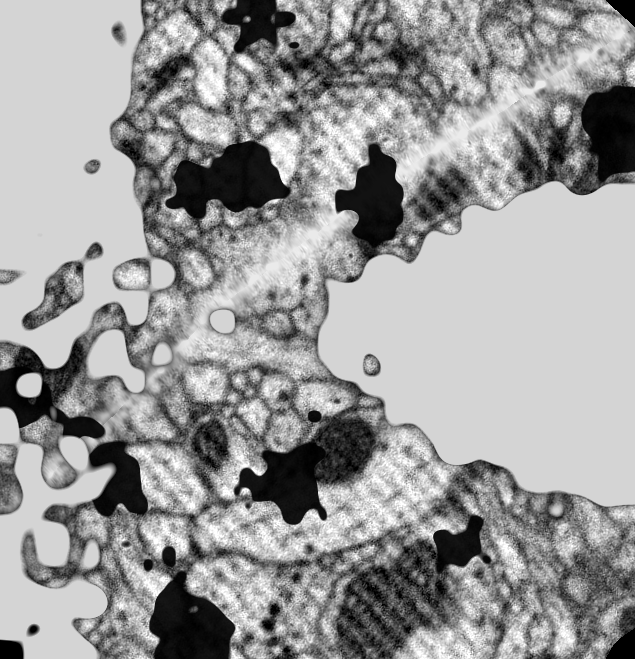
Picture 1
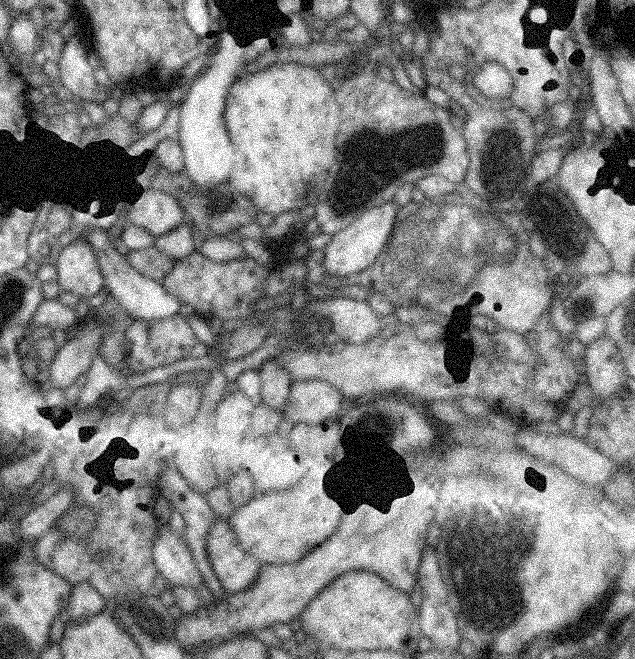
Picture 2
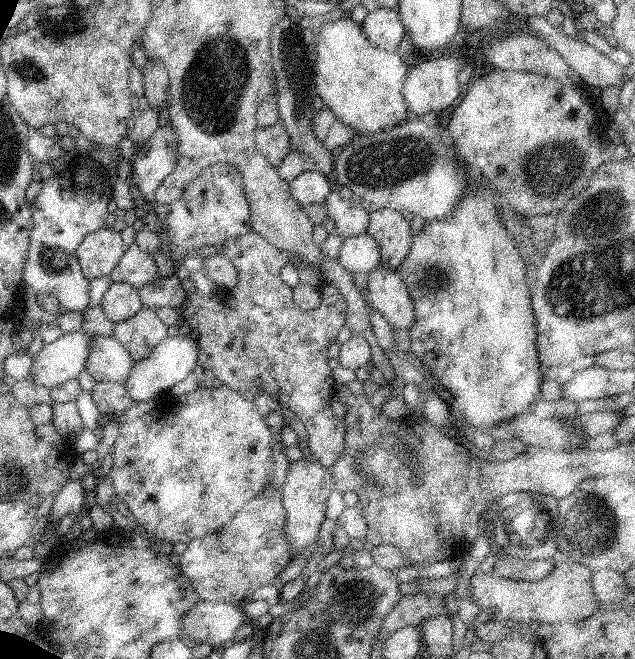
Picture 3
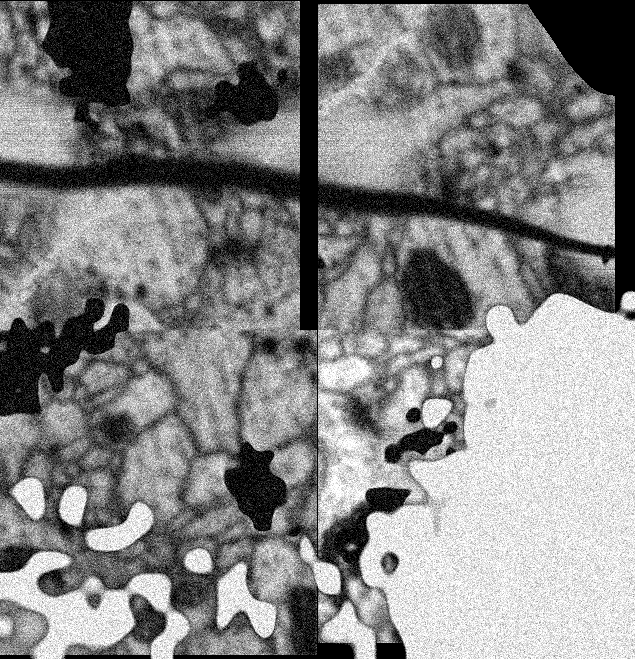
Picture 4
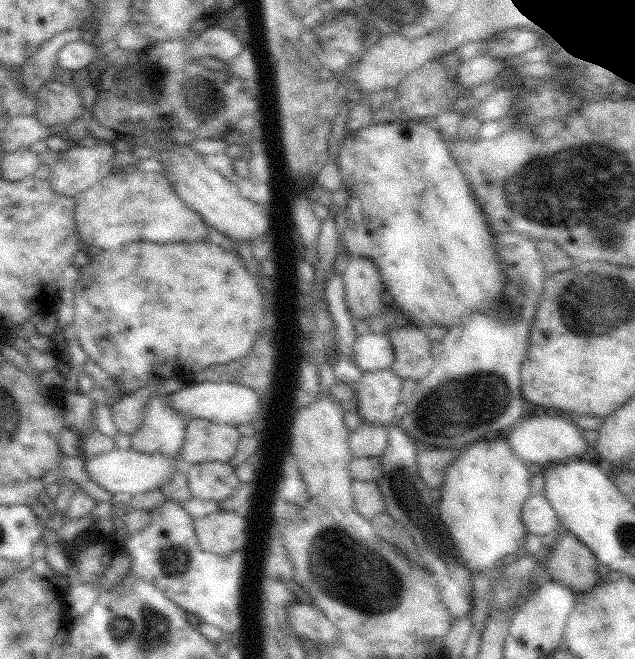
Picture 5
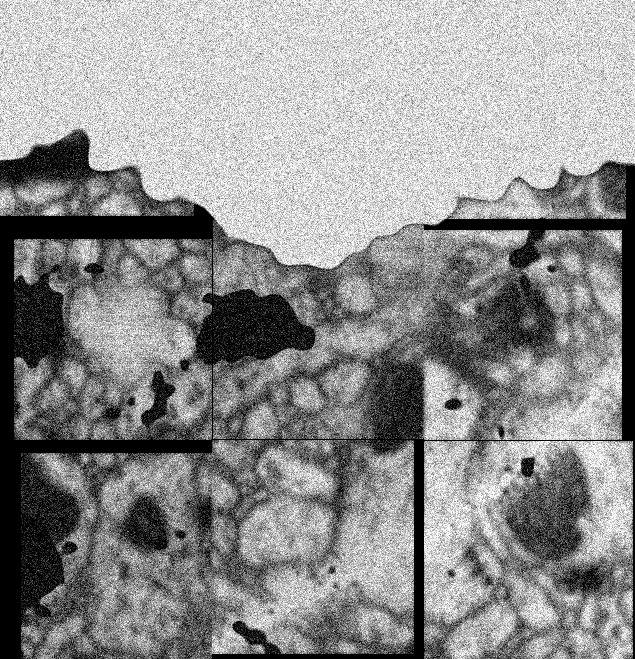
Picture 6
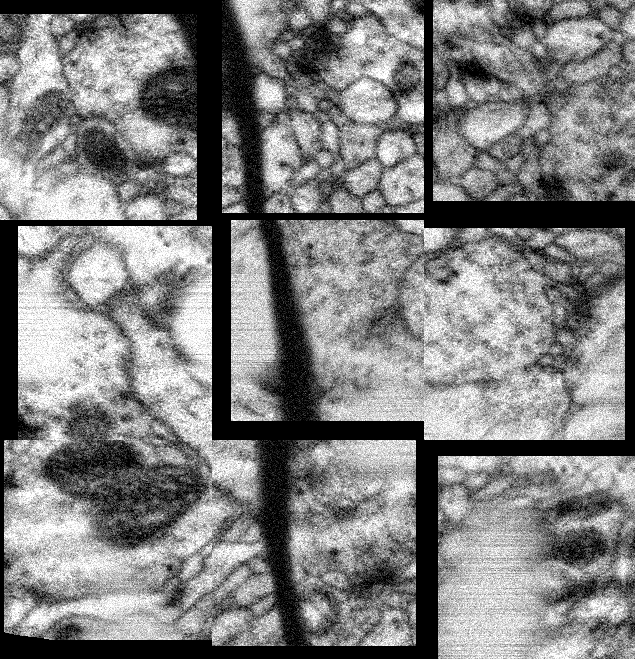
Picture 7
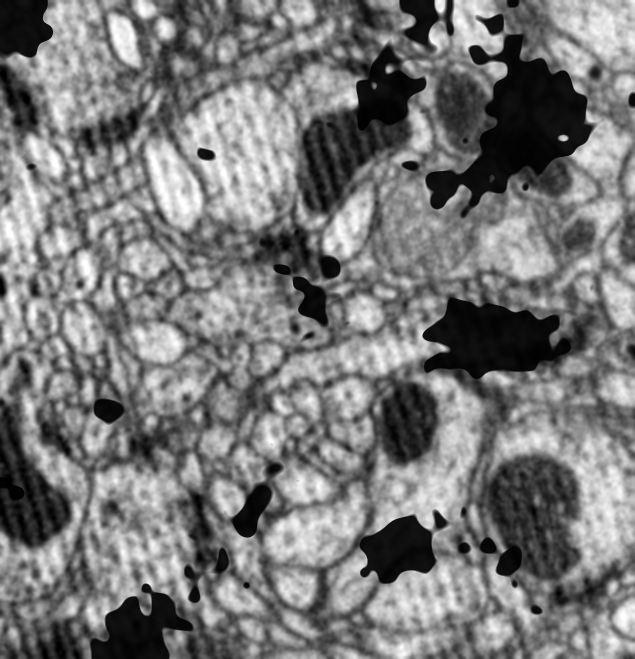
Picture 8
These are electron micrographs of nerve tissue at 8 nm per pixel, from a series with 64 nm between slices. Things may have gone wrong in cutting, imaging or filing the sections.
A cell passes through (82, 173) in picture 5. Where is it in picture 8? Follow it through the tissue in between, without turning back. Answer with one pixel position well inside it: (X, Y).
(302, 10)

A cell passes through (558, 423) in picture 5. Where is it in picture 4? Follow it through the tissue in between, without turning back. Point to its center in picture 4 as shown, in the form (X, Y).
(210, 478)

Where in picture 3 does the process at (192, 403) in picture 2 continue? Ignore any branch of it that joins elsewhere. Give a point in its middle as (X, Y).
(273, 142)

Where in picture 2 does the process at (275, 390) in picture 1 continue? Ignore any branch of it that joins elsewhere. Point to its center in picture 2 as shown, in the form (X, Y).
(275, 384)

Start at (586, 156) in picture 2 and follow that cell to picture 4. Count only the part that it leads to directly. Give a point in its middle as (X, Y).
(349, 17)

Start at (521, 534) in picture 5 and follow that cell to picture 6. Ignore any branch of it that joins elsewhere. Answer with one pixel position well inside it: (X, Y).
(284, 530)

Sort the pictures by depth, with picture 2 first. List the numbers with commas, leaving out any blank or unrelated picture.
2, 8, 6, 4, 1, 7, 3, 5

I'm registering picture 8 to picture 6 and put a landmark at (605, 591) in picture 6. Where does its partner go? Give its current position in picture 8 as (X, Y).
(599, 609)

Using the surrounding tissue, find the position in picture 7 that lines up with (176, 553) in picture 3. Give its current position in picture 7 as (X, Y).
(552, 359)

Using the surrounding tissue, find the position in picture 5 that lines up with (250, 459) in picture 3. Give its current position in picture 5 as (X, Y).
(213, 278)

